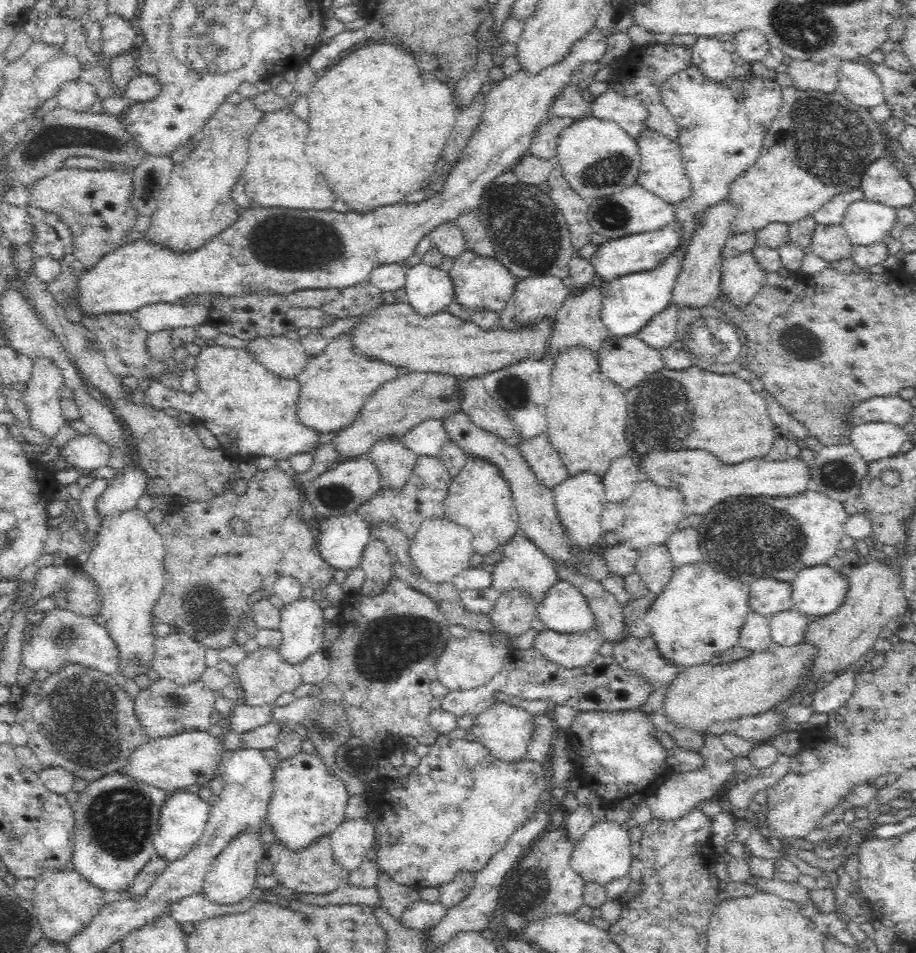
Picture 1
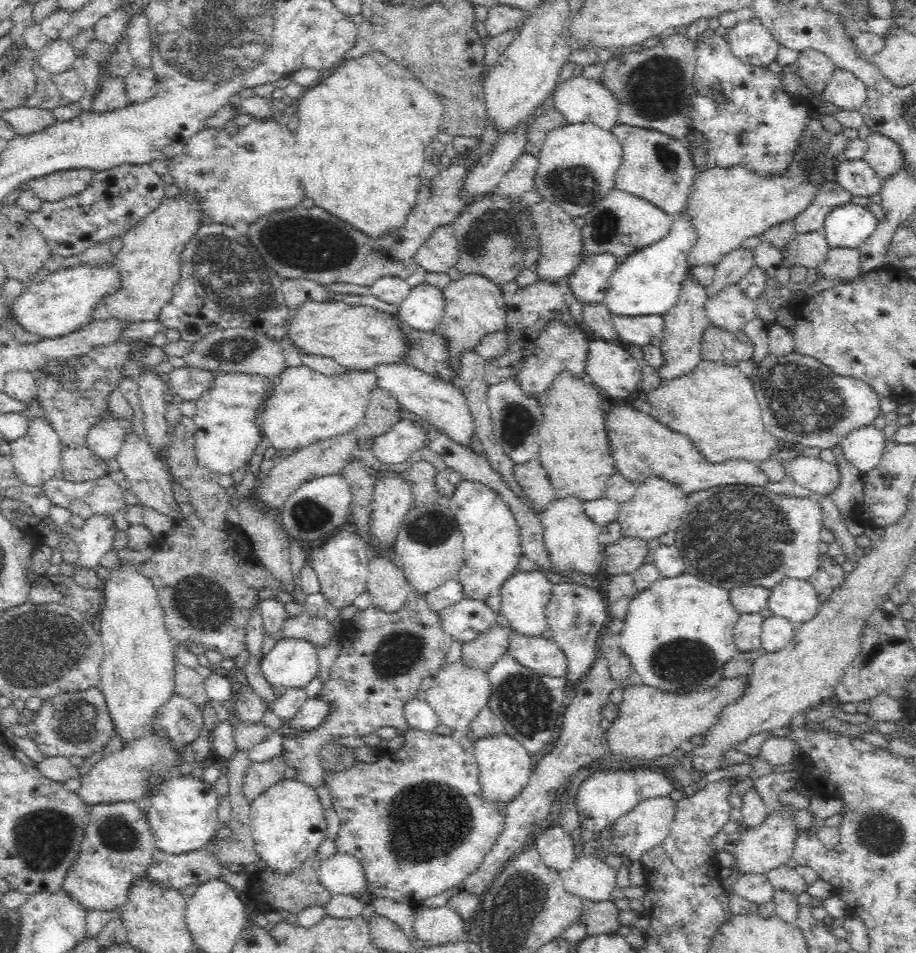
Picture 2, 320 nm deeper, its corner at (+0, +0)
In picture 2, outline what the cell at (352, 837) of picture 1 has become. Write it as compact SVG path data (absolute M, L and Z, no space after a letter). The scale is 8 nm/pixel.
M336 853L321 860L317 872L318 880L330 893L358 896L365 904L370 904L368 879L362 869L359 857L350 853Z

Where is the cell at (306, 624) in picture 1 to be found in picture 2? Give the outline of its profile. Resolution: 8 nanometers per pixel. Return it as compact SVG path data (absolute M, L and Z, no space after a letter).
M283 637L263 655L260 668L272 686L306 688L319 668L316 646L303 638Z

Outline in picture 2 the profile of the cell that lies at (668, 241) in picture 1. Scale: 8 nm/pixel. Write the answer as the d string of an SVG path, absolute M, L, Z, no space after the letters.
M604 251L602 254L587 255L568 275L568 286L580 302L603 302L610 286L610 276L618 268L616 255Z

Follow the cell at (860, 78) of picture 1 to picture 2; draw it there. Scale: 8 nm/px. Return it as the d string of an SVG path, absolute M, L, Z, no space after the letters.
M836 69L827 83L824 98L841 110L859 111L867 100L867 87L852 73Z

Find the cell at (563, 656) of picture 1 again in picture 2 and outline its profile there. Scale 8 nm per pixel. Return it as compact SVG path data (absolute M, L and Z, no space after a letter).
M515 633L510 636L507 653L538 674L554 678L568 676L566 653L554 639Z

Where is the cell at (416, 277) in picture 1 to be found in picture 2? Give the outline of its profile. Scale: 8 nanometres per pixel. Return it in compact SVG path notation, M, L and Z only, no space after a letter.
M424 281L410 289L397 314L409 328L431 333L442 322L445 308L443 290Z

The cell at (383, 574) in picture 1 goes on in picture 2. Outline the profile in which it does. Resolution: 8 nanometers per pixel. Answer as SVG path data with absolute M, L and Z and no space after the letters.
M371 556L367 592L372 604L385 612L398 612L410 592L403 571L388 560Z

